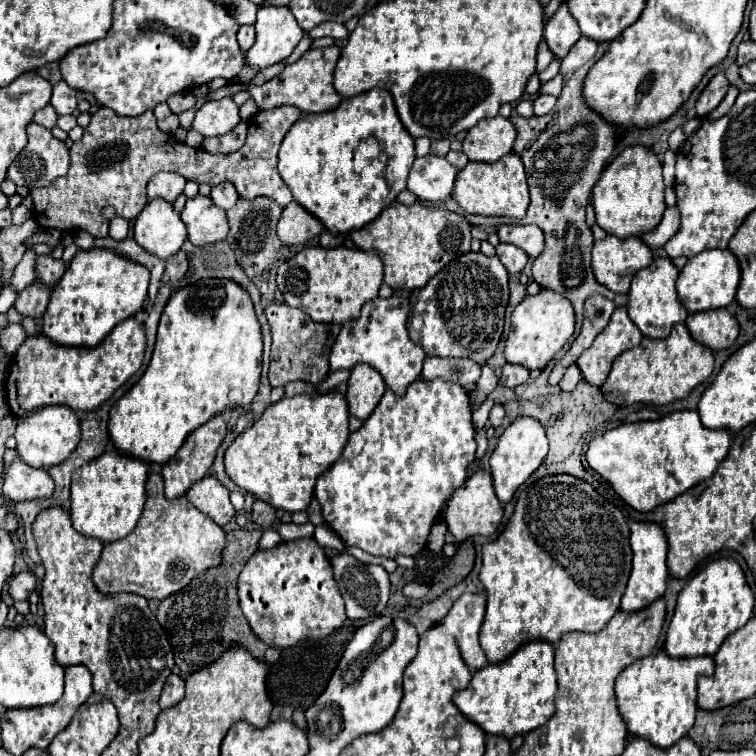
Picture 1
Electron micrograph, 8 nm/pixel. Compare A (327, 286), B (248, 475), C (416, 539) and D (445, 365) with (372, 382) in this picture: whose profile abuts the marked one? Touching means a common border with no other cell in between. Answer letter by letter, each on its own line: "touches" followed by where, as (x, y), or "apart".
A: apart
B: touches (347, 404)
C: touches (376, 405)
D: apart

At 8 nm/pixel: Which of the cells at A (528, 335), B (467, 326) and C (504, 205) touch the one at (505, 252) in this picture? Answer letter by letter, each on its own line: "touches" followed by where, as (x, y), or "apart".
A: apart
B: touches (502, 264)
C: apart

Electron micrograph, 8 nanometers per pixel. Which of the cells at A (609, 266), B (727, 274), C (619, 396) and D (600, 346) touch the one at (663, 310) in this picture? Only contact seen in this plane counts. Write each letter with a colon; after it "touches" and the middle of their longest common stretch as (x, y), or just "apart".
A: touches (637, 271)
B: touches (677, 294)
C: touches (664, 337)
D: touches (633, 322)

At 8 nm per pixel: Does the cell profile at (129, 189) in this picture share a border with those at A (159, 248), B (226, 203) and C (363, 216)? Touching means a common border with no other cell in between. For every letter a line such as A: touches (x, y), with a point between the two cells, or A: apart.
A: touches (142, 209)
B: touches (228, 182)
C: touches (276, 160)

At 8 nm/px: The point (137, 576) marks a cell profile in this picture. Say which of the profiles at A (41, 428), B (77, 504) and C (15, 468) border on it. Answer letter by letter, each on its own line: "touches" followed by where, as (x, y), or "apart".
A: apart
B: touches (139, 516)
C: apart

